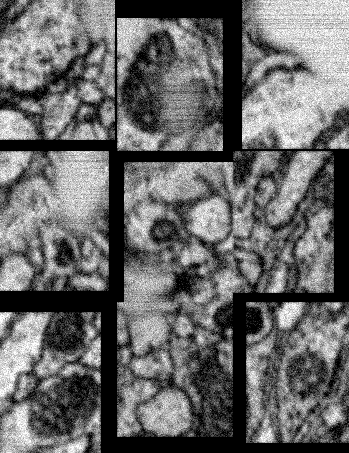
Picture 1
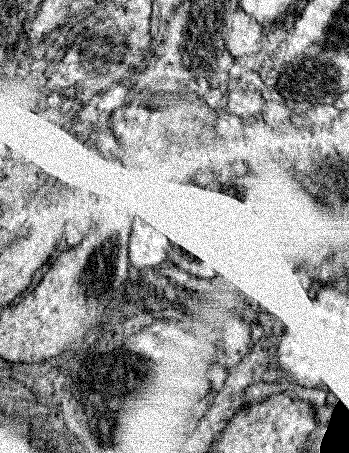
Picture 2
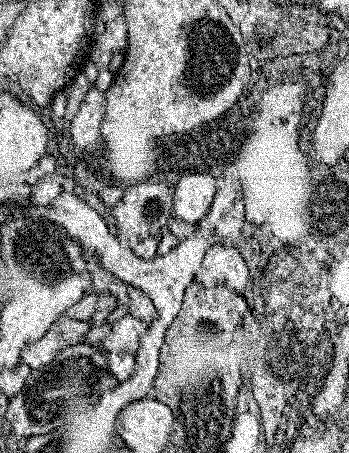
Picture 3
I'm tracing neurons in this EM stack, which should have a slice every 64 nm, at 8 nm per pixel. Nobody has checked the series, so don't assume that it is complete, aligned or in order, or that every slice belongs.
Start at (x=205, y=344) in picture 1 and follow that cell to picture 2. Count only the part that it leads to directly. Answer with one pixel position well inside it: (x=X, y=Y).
(x=198, y=85)

